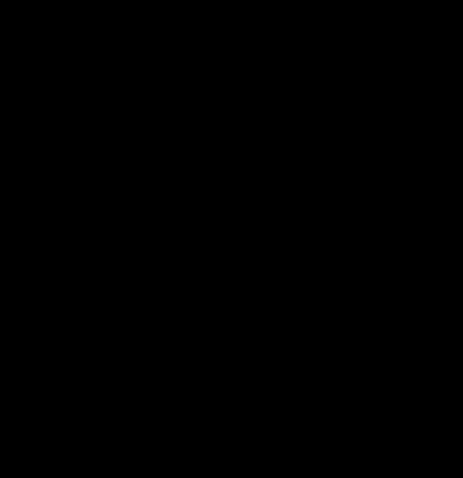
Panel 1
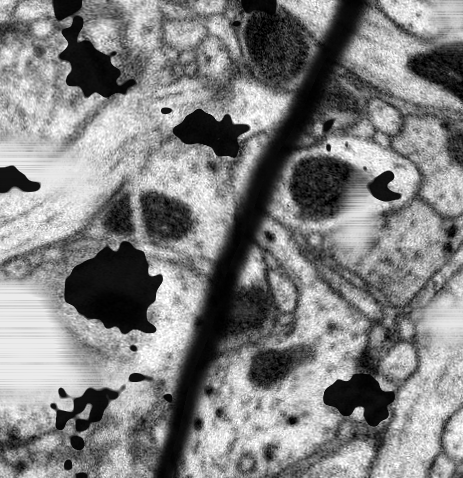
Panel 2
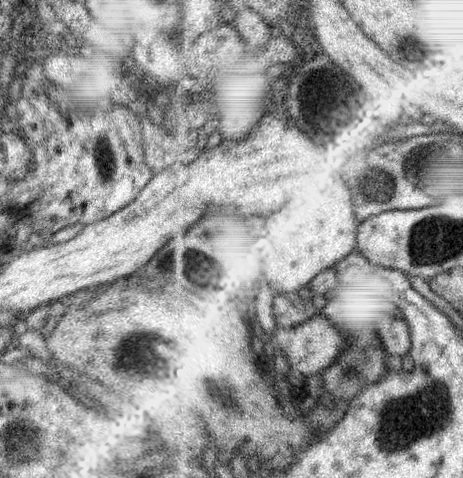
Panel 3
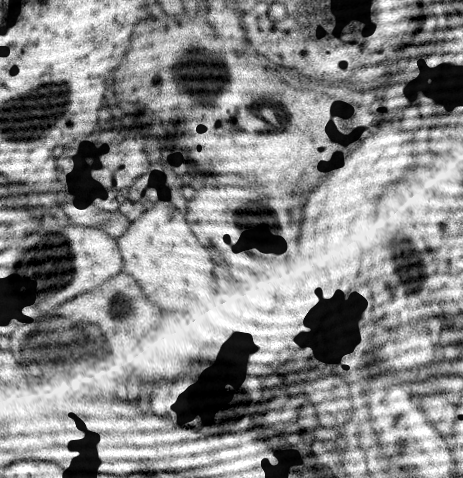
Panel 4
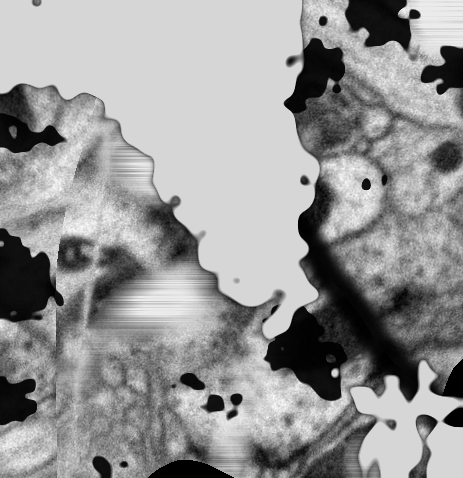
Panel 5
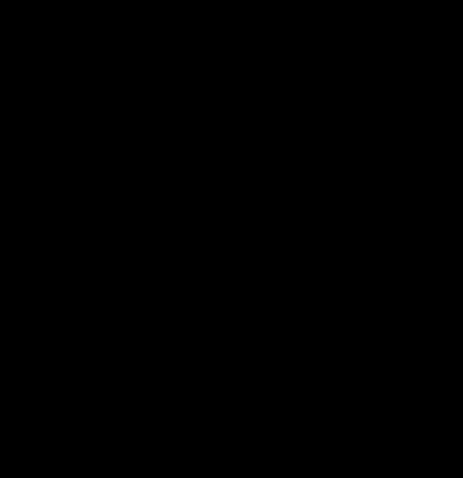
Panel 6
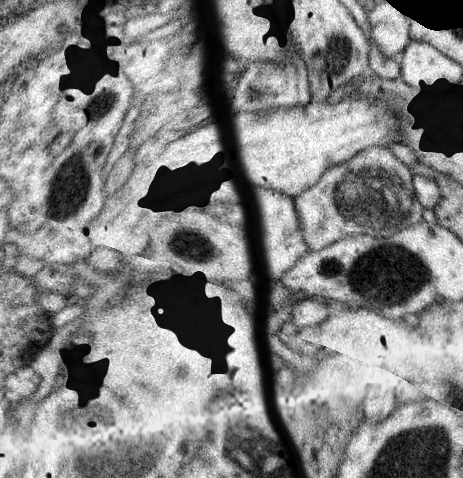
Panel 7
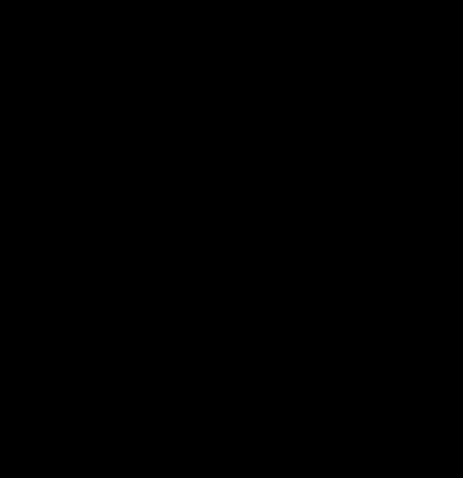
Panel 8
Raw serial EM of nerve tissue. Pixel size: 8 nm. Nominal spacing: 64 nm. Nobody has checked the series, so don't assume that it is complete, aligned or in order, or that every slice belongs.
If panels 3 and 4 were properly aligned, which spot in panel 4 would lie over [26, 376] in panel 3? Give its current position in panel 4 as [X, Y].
[354, 72]

